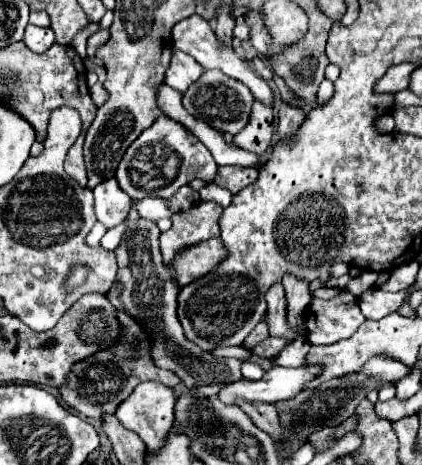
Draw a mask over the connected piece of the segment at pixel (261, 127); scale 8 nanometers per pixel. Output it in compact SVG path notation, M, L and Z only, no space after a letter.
M255 101L249 125L233 137L233 143L237 143L237 147L251 151L255 155L265 155L267 149L273 145L271 143L271 137L275 131L273 121L275 119L273 119L271 107L265 107L263 103Z

